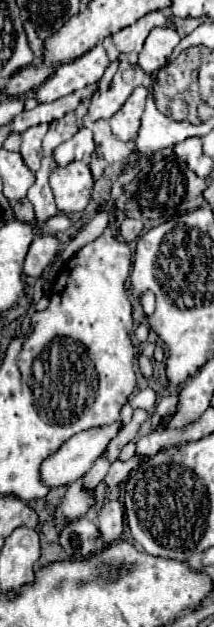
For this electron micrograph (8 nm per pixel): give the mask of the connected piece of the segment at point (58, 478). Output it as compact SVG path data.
M116 420L114 424L90 428L72 436L68 442L60 446L58 452L54 452L50 458L42 462L42 482L54 488L70 484L76 478L84 476L92 468L94 460L106 450L108 442L120 432L120 428L122 422Z

